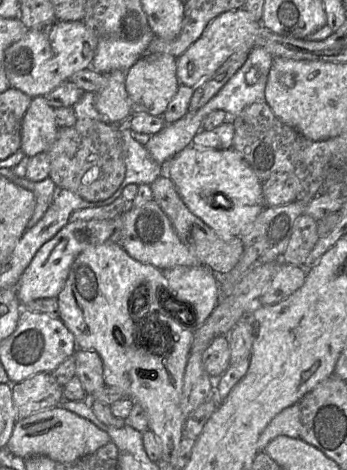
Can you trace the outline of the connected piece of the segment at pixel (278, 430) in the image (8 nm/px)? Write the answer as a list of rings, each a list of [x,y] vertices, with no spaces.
[[[299,403],[289,406],[277,414],[260,434],[257,441],[257,453],[264,452],[268,443],[278,436],[300,438]]]

